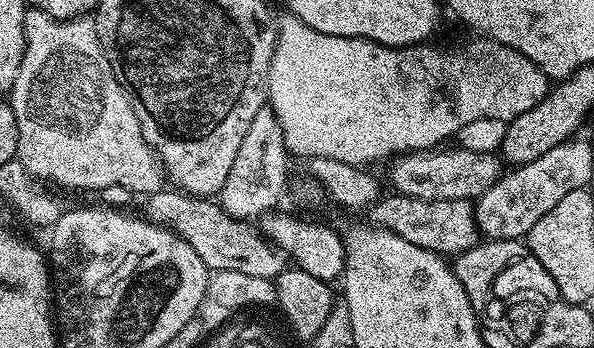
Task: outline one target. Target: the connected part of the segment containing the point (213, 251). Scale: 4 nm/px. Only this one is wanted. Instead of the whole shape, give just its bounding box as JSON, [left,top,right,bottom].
[142,186,285,281]

